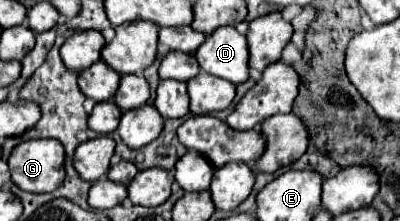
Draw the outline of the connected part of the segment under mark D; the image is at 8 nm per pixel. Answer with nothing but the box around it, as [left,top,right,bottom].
[196,27,250,85]

